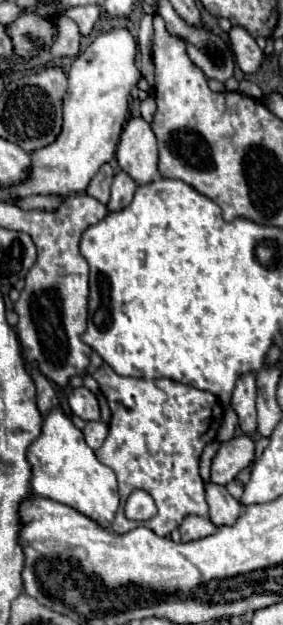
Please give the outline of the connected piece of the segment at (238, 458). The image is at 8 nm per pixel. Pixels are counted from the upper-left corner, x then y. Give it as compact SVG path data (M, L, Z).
M236 436L224 444L212 460L212 482L226 486L236 474L254 462L254 442L248 436Z

